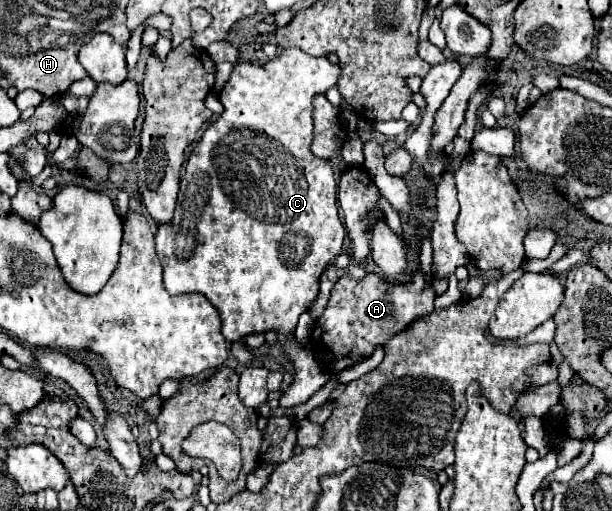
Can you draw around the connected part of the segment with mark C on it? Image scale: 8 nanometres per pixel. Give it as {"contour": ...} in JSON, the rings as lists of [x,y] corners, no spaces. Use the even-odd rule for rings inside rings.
{"contour":[[[299,48],[281,50],[281,54],[277,58],[273,58],[271,62],[267,62],[265,66],[255,66],[255,64],[245,64],[245,62],[235,64],[235,70],[233,70],[229,82],[225,84],[225,88],[219,94],[219,100],[225,106],[225,112],[205,130],[203,138],[197,142],[195,150],[191,152],[185,174],[181,178],[181,190],[179,190],[179,196],[177,196],[177,206],[175,206],[173,220],[167,222],[167,224],[161,224],[157,228],[157,234],[155,234],[157,254],[159,254],[159,260],[163,264],[163,284],[169,290],[169,294],[183,294],[183,292],[201,292],[201,294],[205,294],[211,300],[211,304],[217,306],[217,310],[221,314],[223,336],[229,342],[237,342],[239,338],[243,338],[247,334],[253,334],[253,332],[267,332],[267,330],[277,330],[279,332],[277,338],[281,340],[283,348],[287,350],[289,358],[295,364],[295,382],[289,386],[289,390],[285,390],[283,398],[279,400],[279,404],[283,408],[293,408],[293,406],[305,404],[329,380],[329,372],[321,364],[321,360],[317,360],[311,350],[305,350],[305,348],[299,348],[297,344],[293,344],[289,340],[289,332],[295,330],[299,316],[305,310],[309,310],[311,302],[315,300],[315,296],[319,292],[319,276],[327,268],[327,264],[331,264],[335,260],[335,256],[341,254],[341,246],[343,246],[343,238],[345,238],[345,228],[343,228],[343,224],[337,216],[337,206],[335,206],[337,184],[335,184],[335,178],[333,178],[333,168],[327,160],[321,160],[311,152],[311,142],[313,142],[313,98],[317,94],[325,94],[329,88],[333,88],[339,80],[339,74],[341,74],[339,64],[333,64],[327,58],[313,58],[305,52],[301,52]]]}

